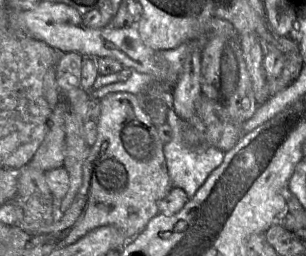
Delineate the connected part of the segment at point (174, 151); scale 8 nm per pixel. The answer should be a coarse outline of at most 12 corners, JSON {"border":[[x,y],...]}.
{"border":[[172,108],[164,155],[173,187],[192,198],[225,152],[191,146]]}

